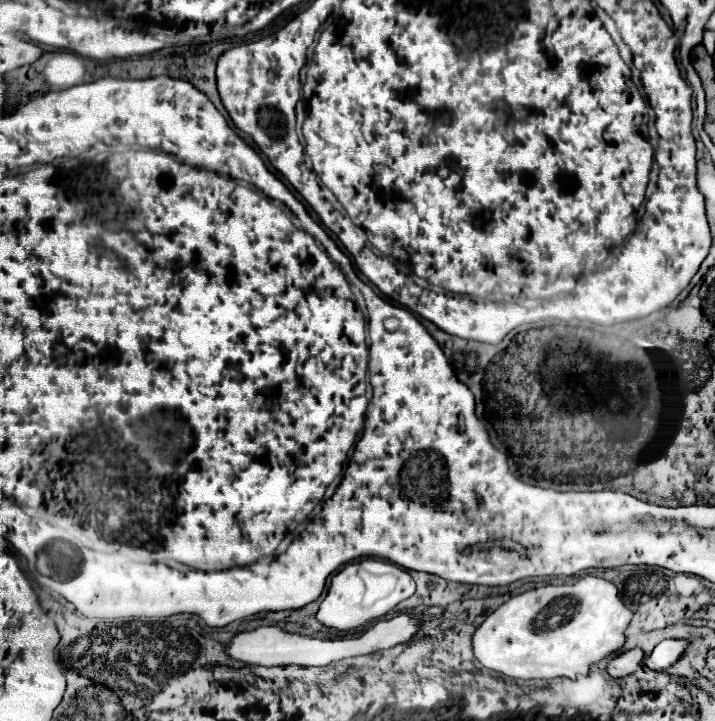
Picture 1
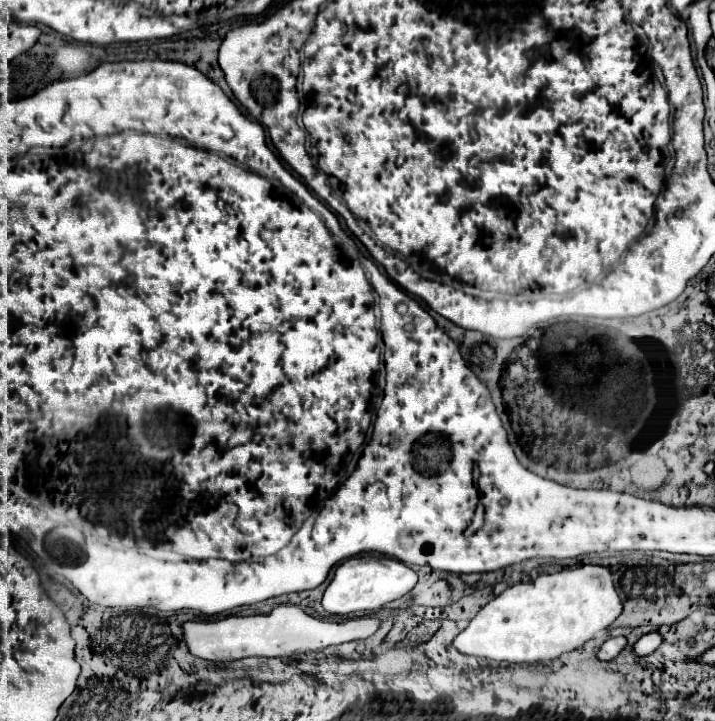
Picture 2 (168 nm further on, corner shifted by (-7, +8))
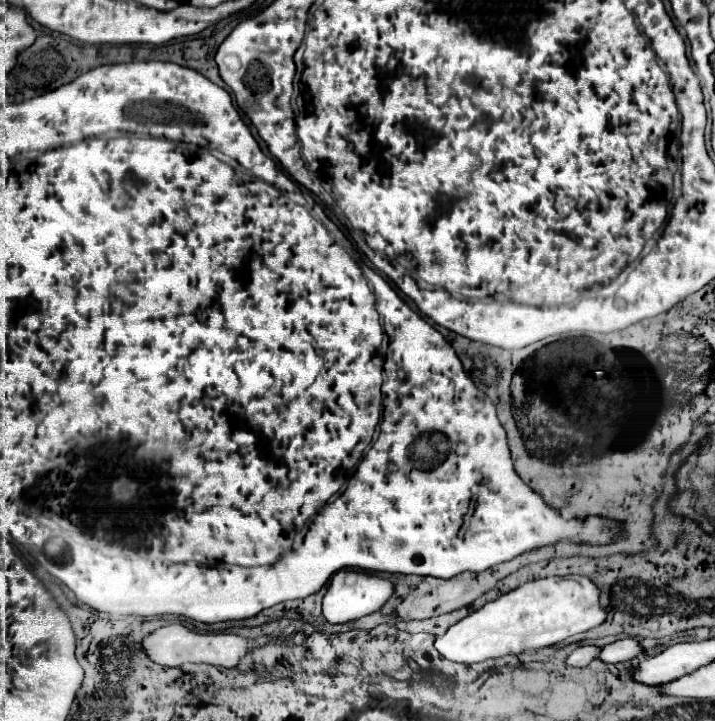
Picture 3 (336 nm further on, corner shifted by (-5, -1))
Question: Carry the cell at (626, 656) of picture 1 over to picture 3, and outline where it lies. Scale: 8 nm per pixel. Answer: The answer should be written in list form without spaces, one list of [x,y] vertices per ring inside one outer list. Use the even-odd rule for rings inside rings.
[[[579,646],[579,648],[575,648],[575,650],[567,656],[567,664],[569,664],[569,666],[579,666],[579,668],[583,668],[583,666],[587,666],[593,658],[599,656],[599,650],[601,650],[601,648],[597,648],[597,646]]]

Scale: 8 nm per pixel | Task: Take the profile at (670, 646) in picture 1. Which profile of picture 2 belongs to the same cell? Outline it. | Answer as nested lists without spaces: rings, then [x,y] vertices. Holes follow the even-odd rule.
[[[647,633],[647,635],[643,635],[643,637],[635,643],[633,651],[635,651],[637,655],[651,655],[661,643],[663,643],[663,637],[661,637],[659,633]]]

